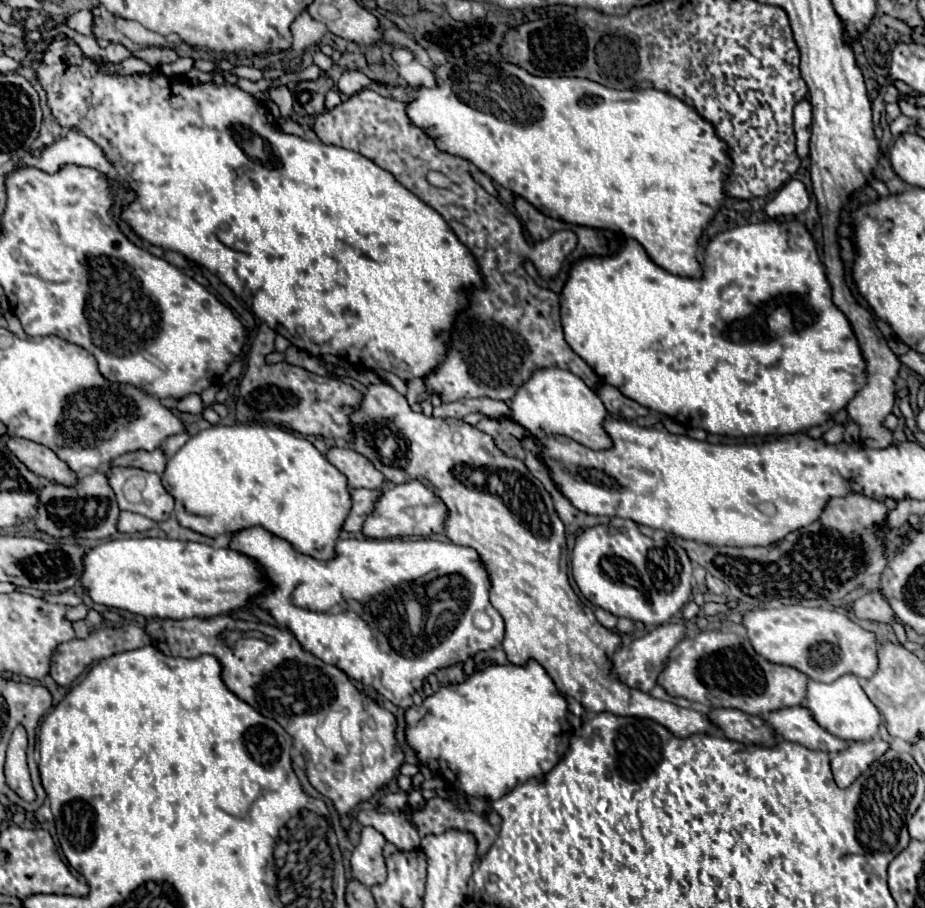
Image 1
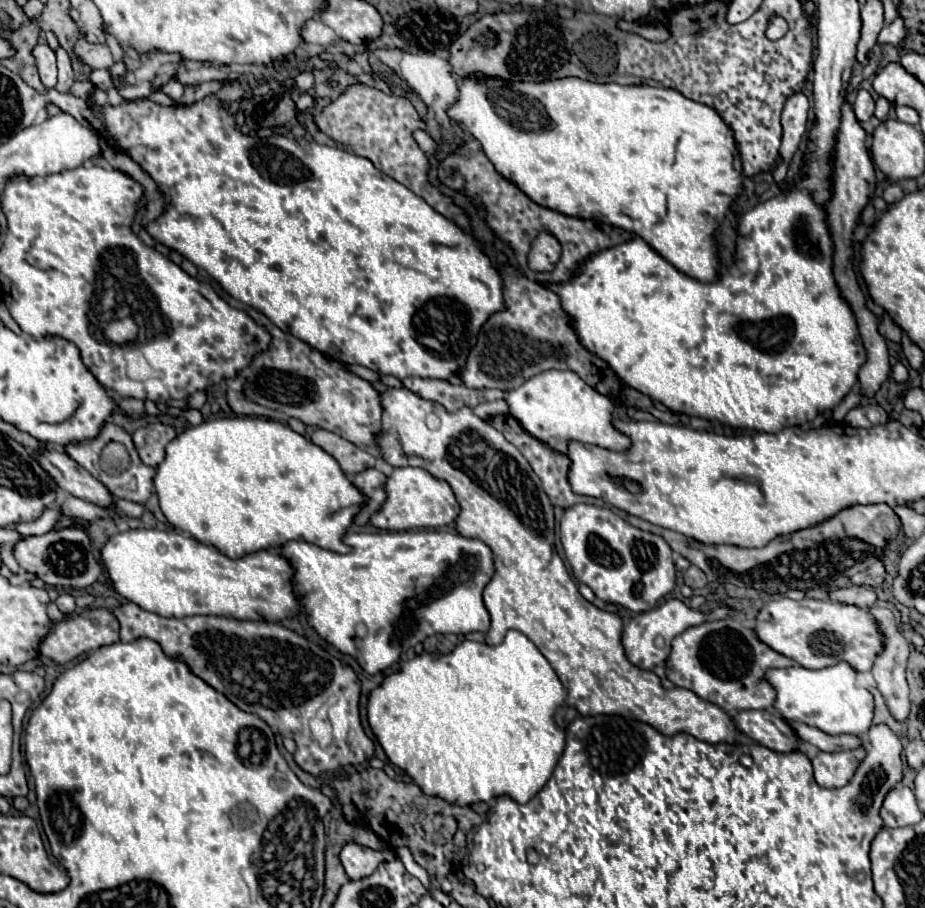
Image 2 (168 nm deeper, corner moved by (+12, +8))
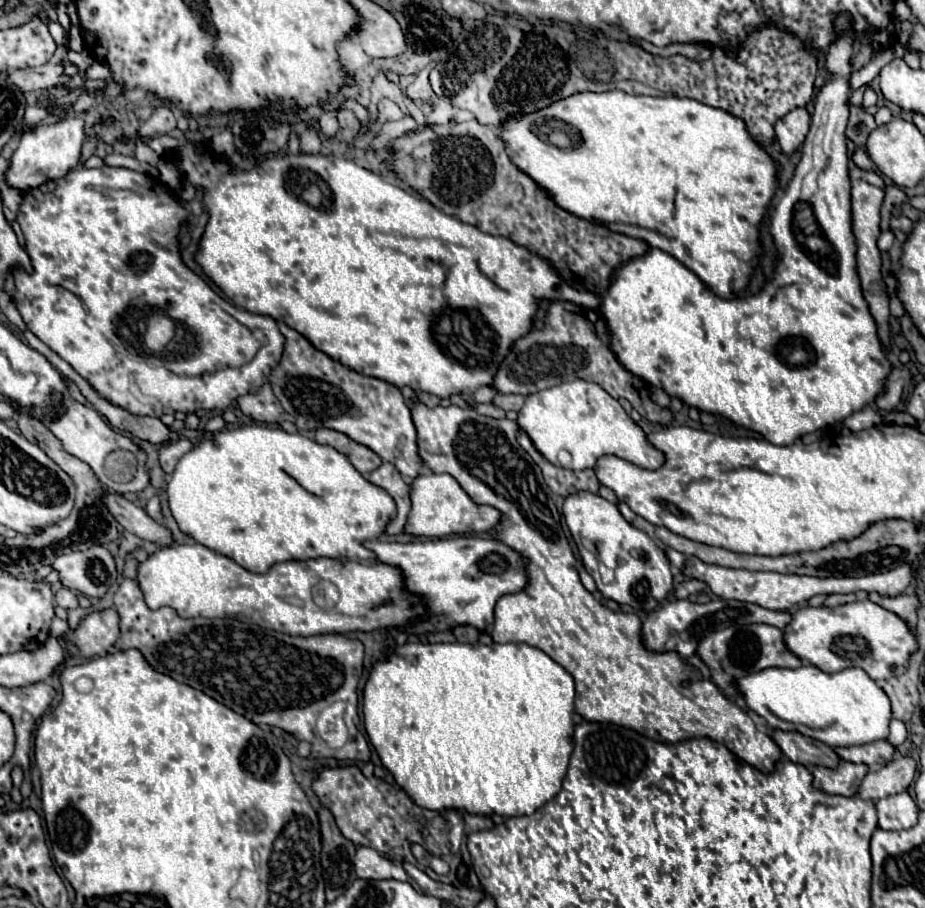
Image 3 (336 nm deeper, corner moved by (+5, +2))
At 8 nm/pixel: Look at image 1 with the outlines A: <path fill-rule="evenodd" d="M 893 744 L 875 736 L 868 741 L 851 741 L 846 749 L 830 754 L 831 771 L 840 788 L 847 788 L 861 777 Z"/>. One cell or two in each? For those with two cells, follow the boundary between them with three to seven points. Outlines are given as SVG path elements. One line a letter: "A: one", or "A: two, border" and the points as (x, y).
A: one

